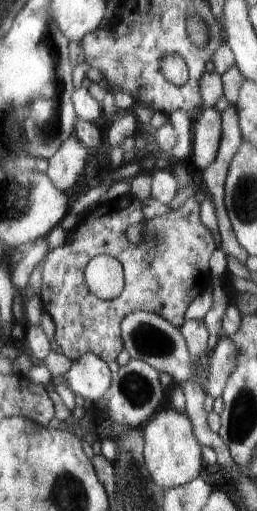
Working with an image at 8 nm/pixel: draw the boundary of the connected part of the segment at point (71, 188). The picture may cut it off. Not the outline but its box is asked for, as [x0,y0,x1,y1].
[48,135,88,197]

